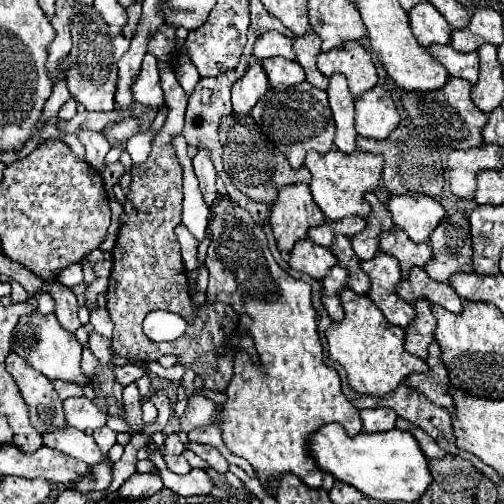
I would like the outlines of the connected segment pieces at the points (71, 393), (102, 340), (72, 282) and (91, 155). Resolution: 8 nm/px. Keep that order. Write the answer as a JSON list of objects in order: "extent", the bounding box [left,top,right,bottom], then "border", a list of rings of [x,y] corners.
[{"extent":[53,381,83,401],"border":[[[53,381],[53,387],[55,391],[59,393],[59,397],[65,401],[69,397],[81,397],[83,395],[83,389],[75,383],[65,383],[65,381]]]},{"extent":[87,333,111,365],"border":[[[89,333],[89,343],[87,347],[91,349],[91,353],[103,363],[103,365],[111,365],[111,355],[109,355],[109,349],[111,349],[111,341],[99,333]]]},{"extent":[57,263,84,287],"border":[[[80,263],[72,264],[67,267],[67,269],[63,269],[57,279],[59,279],[63,285],[67,285],[67,287],[75,287],[75,285],[79,285],[84,278],[81,267],[82,265]]]},{"extent":[79,131,111,171],"border":[[[81,131],[79,139],[83,143],[83,147],[87,149],[85,153],[85,161],[95,169],[95,171],[103,171],[105,167],[105,155],[109,153],[111,145],[107,143],[103,133],[95,133],[95,131]]]}]

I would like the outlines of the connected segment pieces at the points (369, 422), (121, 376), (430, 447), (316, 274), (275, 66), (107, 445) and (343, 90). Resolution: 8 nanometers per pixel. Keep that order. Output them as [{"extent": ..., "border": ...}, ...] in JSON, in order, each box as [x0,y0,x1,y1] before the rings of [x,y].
[{"extent":[361,409,397,433],"border":[[[363,409],[361,419],[363,419],[365,433],[379,433],[379,431],[393,429],[397,415],[391,409]]]},{"extent":[113,363,145,387],"border":[[[127,363],[127,365],[123,365],[123,367],[115,367],[115,369],[113,369],[113,375],[115,375],[115,381],[117,381],[117,383],[121,383],[123,387],[127,387],[127,385],[135,383],[137,379],[141,379],[141,377],[145,375],[145,369]]]},{"extent":[409,427,447,459],"border":[[[413,427],[413,429],[409,429],[409,433],[419,441],[419,445],[421,445],[421,449],[423,449],[423,453],[429,457],[429,459],[443,459],[447,453],[427,435],[427,433],[423,433],[419,427]]]},{"extent":[289,239,335,279],"border":[[[299,239],[289,253],[289,265],[295,271],[307,273],[313,279],[323,279],[327,269],[335,265],[335,255],[321,245],[315,245],[311,239]]]},{"extent":[261,57,305,85],"border":[[[273,57],[273,59],[263,59],[261,61],[269,83],[275,85],[295,85],[305,81],[305,71],[299,67],[297,61],[287,61],[283,57]]]},{"extent":[93,427,117,451],"border":[[[101,427],[99,431],[95,431],[93,439],[97,439],[97,445],[101,447],[101,451],[109,451],[117,443],[115,441],[115,433],[109,427]]]},{"extent":[327,73,355,153],"border":[[[333,73],[329,77],[327,87],[329,105],[333,111],[335,121],[335,145],[345,153],[353,153],[355,147],[355,109],[353,109],[353,95],[347,89],[347,79],[341,73]]]}]

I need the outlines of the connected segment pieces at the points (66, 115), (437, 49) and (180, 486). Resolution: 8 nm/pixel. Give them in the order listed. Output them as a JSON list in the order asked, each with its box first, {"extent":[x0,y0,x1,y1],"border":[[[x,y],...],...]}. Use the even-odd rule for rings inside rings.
[{"extent":[59,99,79,121],"border":[[[69,99],[69,101],[61,107],[61,111],[59,111],[59,119],[69,121],[71,117],[77,115],[77,111],[79,111],[79,103],[75,103],[75,99]]]},{"extent":[429,45,479,83],"border":[[[431,45],[429,53],[447,69],[451,77],[461,77],[469,83],[475,83],[479,73],[477,53],[459,53],[453,51],[451,45]]]},{"extent":[146,439,213,495],"border":[[[149,439],[146,446],[151,450],[148,459],[159,467],[163,485],[171,491],[175,491],[177,495],[205,495],[213,489],[213,481],[211,477],[203,471],[203,469],[191,469],[187,475],[177,475],[173,471],[167,469],[167,463],[161,455],[158,446],[152,439]]]}]

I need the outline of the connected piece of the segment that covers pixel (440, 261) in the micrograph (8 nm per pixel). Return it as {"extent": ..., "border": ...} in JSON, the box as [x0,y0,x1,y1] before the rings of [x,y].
{"extent":[423,211,473,281],"border":[[[463,211],[445,213],[429,237],[433,259],[423,267],[435,281],[447,281],[453,273],[473,273],[469,219]]]}

